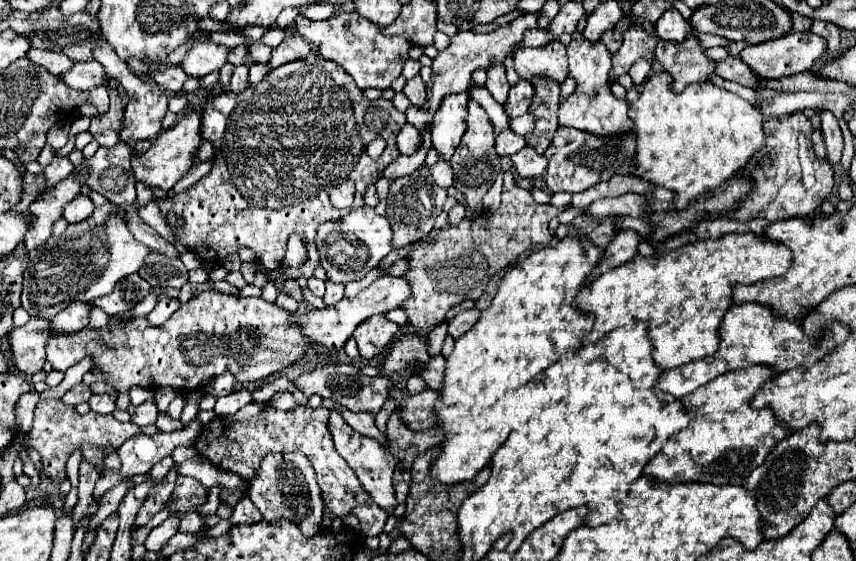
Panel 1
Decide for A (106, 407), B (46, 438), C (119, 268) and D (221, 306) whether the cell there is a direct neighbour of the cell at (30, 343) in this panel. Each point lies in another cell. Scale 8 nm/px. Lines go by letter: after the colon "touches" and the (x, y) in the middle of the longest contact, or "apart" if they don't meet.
A: apart
B: apart
C: touches (41, 317)
D: touches (46, 343)

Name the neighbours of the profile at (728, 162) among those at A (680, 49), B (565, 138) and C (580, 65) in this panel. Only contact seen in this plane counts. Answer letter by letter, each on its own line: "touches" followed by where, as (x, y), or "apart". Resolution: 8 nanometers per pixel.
A: touches (686, 87)
B: touches (635, 151)
C: touches (630, 117)

